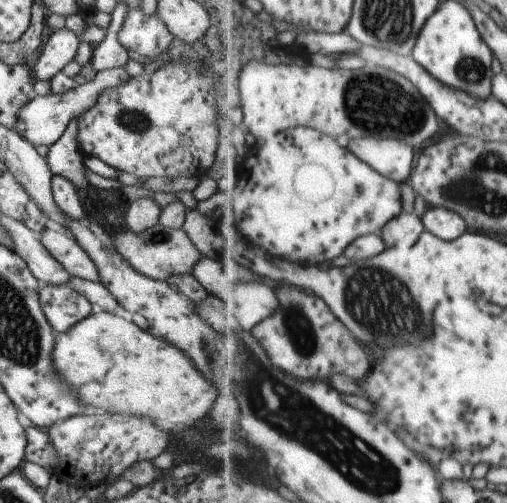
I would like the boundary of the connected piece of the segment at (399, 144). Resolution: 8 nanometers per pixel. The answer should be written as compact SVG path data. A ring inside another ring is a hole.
M352 139L349 149L379 173L399 183L408 181L414 170L413 147L402 139Z

